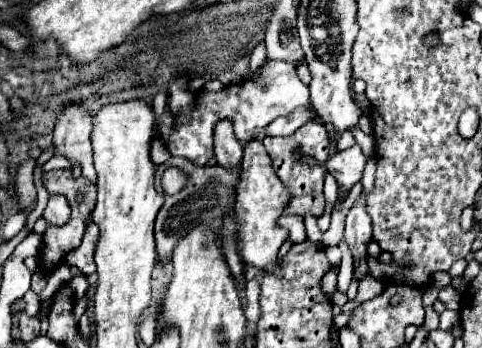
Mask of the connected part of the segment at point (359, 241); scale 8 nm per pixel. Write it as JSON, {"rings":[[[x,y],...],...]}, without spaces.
{"rings":[[[365,194],[359,196],[359,200],[353,204],[353,208],[347,214],[345,224],[345,238],[353,250],[355,256],[355,274],[363,278],[367,274],[367,242],[371,238],[371,216],[365,210],[367,198]]]}

